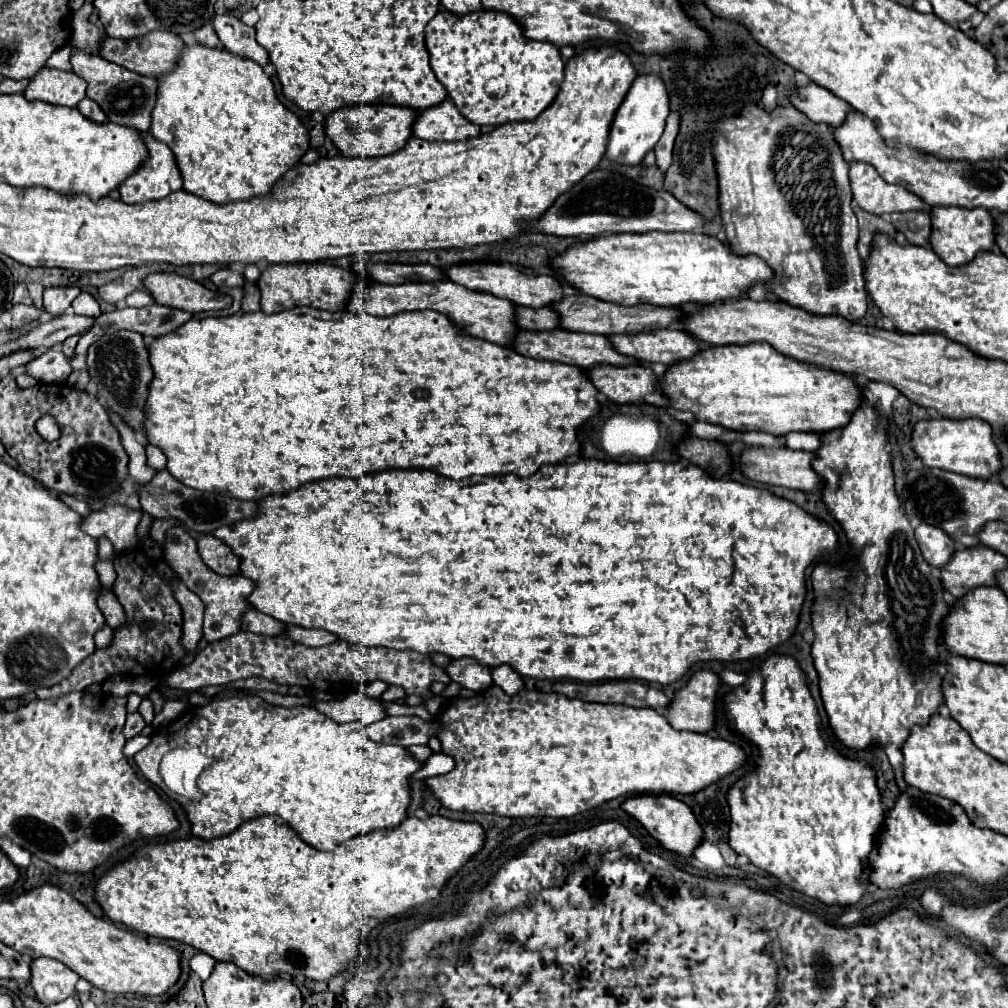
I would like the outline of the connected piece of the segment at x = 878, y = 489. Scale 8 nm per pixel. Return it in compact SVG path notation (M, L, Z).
M864 399L862 407L856 411L856 415L850 419L850 423L846 427L822 433L822 447L816 451L816 461L812 463L814 471L818 475L824 477L824 489L822 489L822 499L824 503L830 507L830 513L838 519L838 523L842 525L842 529L846 531L846 537L850 541L850 545L854 549L862 549L862 555L858 559L858 563L844 563L844 565L836 565L836 567L828 567L828 565L816 565L812 571L812 583L814 583L814 591L816 591L816 603L812 607L812 629L814 629L814 643L812 643L812 657L814 657L814 667L818 671L820 677L820 695L824 701L824 709L828 713L830 719L830 727L836 735L836 739L846 747L846 749L854 749L854 751L864 751L872 745L878 747L890 747L894 745L896 749L902 749L902 745L906 743L910 731L914 725L926 725L930 721L930 717L934 717L938 713L938 707L944 703L944 693L942 693L942 673L940 673L940 659L938 659L938 639L940 639L940 627L944 617L948 615L948 605L944 601L944 587L940 577L934 573L934 569L930 567L930 563L926 563L920 545L914 537L914 529L910 525L910 521L906 519L904 511L900 509L900 501L896 497L894 491L894 475L892 475L892 463L890 463L890 455L886 453L884 445L886 445L886 435L876 433L876 425L878 425L878 413L868 405L868 401Z

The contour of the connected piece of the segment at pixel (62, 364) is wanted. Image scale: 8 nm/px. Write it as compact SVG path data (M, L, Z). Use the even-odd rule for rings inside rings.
M46 349L38 359L24 365L26 373L38 379L40 383L64 383L66 377L72 373L70 359L60 349Z

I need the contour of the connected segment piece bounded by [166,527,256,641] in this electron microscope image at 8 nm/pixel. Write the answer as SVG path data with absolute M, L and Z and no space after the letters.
M172 527L170 535L166 535L166 561L168 565L180 575L182 583L194 591L206 605L204 613L204 639L206 641L218 641L224 637L230 637L240 631L242 617L248 609L252 609L248 597L256 589L256 583L244 575L218 575L210 571L210 567L204 565L196 539L190 537L184 527Z

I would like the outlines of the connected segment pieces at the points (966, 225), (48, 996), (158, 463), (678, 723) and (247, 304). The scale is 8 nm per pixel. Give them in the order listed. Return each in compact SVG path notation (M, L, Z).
M932 207L932 237L930 245L950 267L970 263L978 253L994 251L994 219L988 211L962 211L960 207Z
M38 957L32 961L30 969L30 985L34 987L36 997L40 997L44 1005L60 1003L70 995L76 995L76 983L80 981L80 975L68 969L64 963Z
M146 445L146 455L148 455L148 465L150 467L154 467L154 469L164 469L164 465L166 465L166 457L164 457L164 453L156 447L156 445Z
M700 669L692 675L688 685L676 693L668 721L674 729L694 733L708 733L716 725L716 695L720 677L714 671Z
M246 281L244 287L246 287L246 293L248 293L248 295L244 297L242 311L244 311L244 313L260 311L260 291L258 291L258 287L256 287L254 283L250 283L250 281Z

